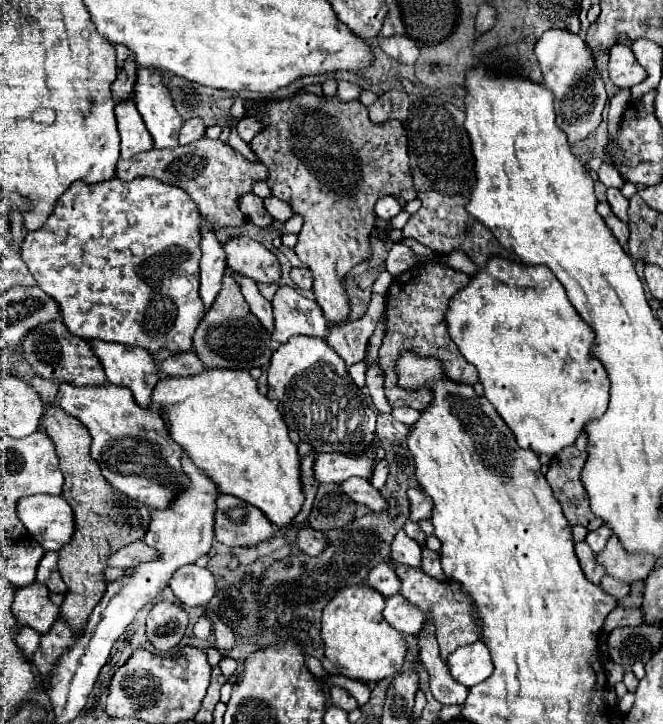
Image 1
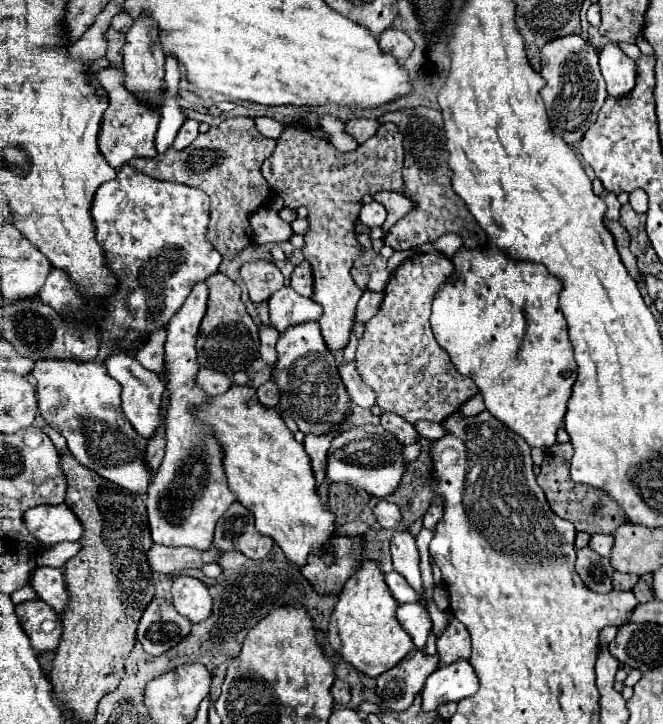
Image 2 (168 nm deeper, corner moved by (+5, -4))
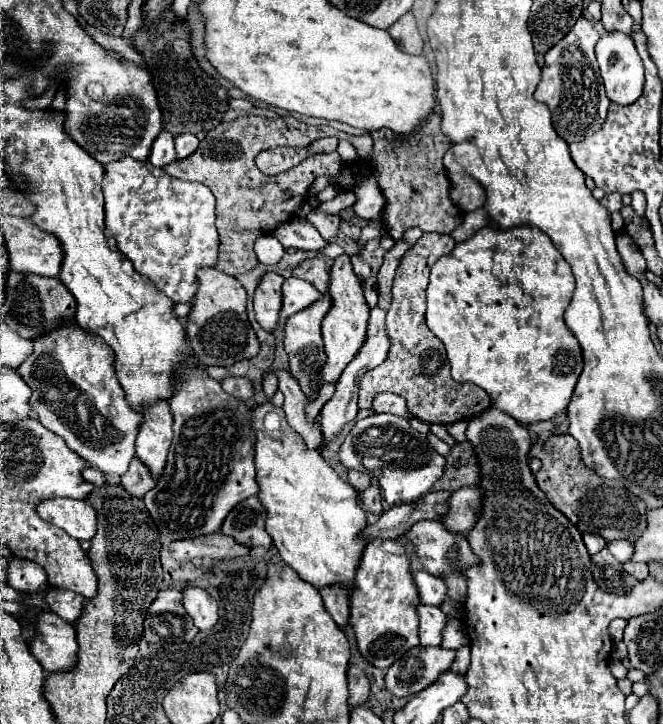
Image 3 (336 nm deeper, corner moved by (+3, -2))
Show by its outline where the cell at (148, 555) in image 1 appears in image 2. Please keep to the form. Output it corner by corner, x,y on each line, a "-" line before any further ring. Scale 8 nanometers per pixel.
152,545
146,557
148,557
148,567
154,575
166,575
166,573
182,571
186,567
200,569
202,565
216,561
218,551
216,549
196,551
196,549
184,549
184,547

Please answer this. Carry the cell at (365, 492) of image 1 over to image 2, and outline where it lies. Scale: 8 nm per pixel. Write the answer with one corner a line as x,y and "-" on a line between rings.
382,499
382,501
378,501
376,505
374,505
374,517
376,517
376,523
380,525
380,527
384,527
384,529
392,529
396,523
398,523
398,519
400,519
400,509
394,505
394,503
390,503
390,501
386,501
386,499

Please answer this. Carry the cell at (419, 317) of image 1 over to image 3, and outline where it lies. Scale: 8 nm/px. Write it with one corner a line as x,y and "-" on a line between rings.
424,233
416,241
416,245
402,257
392,287
392,307
386,317
390,351
382,365
378,365
362,377
358,391
360,409
372,409
374,397
382,391
390,391
404,397
410,407
410,413
426,423
450,425
462,419
472,419
472,415
482,415
490,409
492,399
486,391
482,391
478,385
454,383
454,379
450,379
450,365
446,363
446,351
442,347
442,341
434,337
434,333
430,333
430,329
424,323
424,299
430,267
442,255
448,255
454,249
454,245
456,241
450,235

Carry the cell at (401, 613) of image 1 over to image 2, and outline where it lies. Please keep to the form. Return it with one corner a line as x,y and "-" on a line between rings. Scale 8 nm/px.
404,603
404,605
398,605
396,619
404,627
404,631
412,637
414,645
422,649
422,645
426,645
428,631
432,629
430,615
424,613
424,609
420,609
418,603

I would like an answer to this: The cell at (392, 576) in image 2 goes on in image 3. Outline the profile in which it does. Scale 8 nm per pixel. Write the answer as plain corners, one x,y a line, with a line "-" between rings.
416,571
414,573
414,583
420,593
420,601
424,605
436,605
440,607
446,601
446,583
440,577
430,575
428,571

